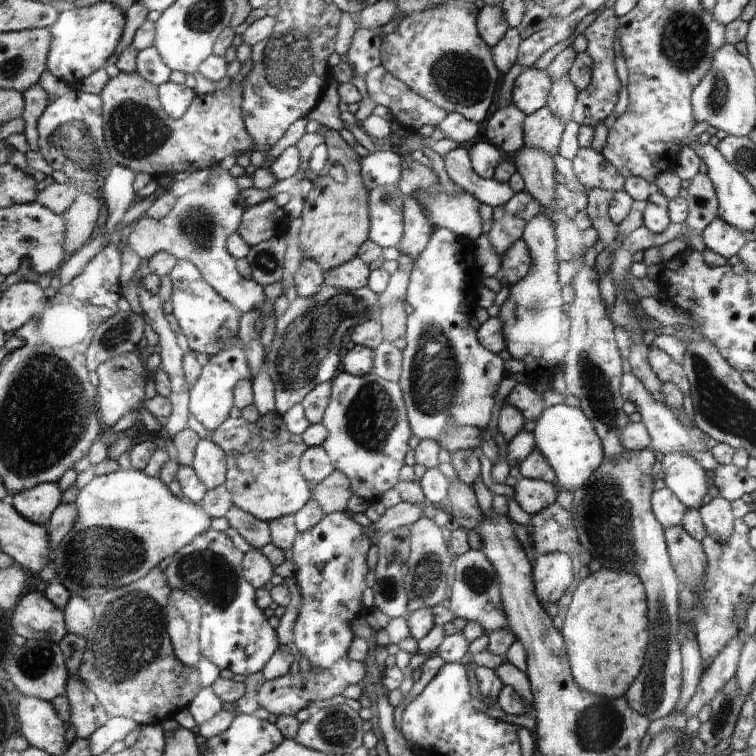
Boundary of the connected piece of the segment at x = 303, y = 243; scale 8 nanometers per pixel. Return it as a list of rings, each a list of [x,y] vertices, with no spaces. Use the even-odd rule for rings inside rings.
[[[334,129],[324,133],[328,150],[327,162],[312,183],[301,212],[300,250],[303,258],[314,260],[323,271],[337,269],[360,254],[360,248],[368,238],[370,226],[369,190],[360,176],[360,156]]]

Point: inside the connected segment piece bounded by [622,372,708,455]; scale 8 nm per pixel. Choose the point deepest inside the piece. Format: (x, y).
(668, 435)

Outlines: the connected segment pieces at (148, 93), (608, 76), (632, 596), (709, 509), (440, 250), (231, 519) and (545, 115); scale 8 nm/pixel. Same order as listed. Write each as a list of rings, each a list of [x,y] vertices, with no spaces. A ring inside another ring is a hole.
[[[120,72],[118,76],[111,78],[101,95],[105,102],[105,131],[112,164],[127,166],[137,175],[148,173],[157,178],[165,169],[173,168],[177,170],[176,177],[186,176],[197,170],[215,167],[230,154],[250,154],[256,150],[254,140],[250,138],[244,123],[244,111],[241,107],[244,100],[242,83],[230,83],[224,92],[214,91],[212,94],[195,96],[194,104],[190,107],[188,114],[180,120],[166,112],[161,101],[160,87],[154,82],[148,82],[140,72]]]
[[[613,7],[603,8],[602,11],[599,11],[597,13],[597,17],[594,22],[592,22],[592,24],[590,24],[590,26],[588,26],[588,28],[586,28],[586,30],[583,32],[584,36],[586,37],[586,40],[588,41],[585,53],[588,54],[588,56],[590,56],[590,58],[592,59],[593,66],[591,70],[590,84],[588,84],[588,86],[584,89],[584,92],[580,92],[580,94],[577,94],[577,105],[574,106],[574,114],[572,114],[572,121],[577,122],[580,126],[589,126],[592,128],[600,126],[604,122],[604,118],[606,118],[606,116],[608,116],[608,114],[610,114],[610,112],[614,110],[614,104],[616,104],[616,100],[618,100],[618,88],[620,88],[620,82],[618,82],[618,78],[616,78],[616,72],[614,72],[614,50],[612,50],[612,34],[614,34],[615,38],[616,32],[616,16],[614,16],[614,13],[615,11]]]
[[[601,568],[580,579],[567,601],[561,633],[568,646],[573,677],[582,690],[610,700],[624,697],[642,670],[649,645],[648,596],[641,578]]]
[[[716,497],[708,504],[702,504],[698,509],[707,534],[718,542],[728,542],[735,523],[730,501],[724,497]]]
[[[437,227],[429,244],[416,258],[405,294],[405,300],[412,304],[412,314],[407,316],[408,327],[405,336],[408,346],[404,348],[401,358],[401,373],[398,383],[405,398],[405,406],[409,408],[410,426],[420,440],[434,439],[440,442],[448,422],[470,425],[473,427],[488,427],[494,392],[504,380],[504,362],[500,356],[486,350],[477,337],[477,330],[472,325],[472,310],[478,304],[477,276],[482,272],[476,266],[474,242],[457,235],[452,230]]]
[[[234,506],[225,514],[229,526],[238,531],[252,549],[261,549],[271,542],[269,522],[258,520],[251,514]]]
[[[548,104],[524,120],[525,146],[539,148],[552,156],[560,152],[561,138],[565,132],[565,119],[550,110]]]

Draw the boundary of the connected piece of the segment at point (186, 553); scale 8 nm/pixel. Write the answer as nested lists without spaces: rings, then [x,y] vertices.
[[[211,527],[194,537],[194,542],[176,554],[167,569],[170,586],[185,590],[194,595],[201,605],[200,648],[201,656],[212,662],[220,670],[224,668],[238,674],[249,676],[264,669],[273,654],[280,648],[276,632],[270,628],[264,612],[254,602],[254,586],[244,576],[244,553],[222,531]]]

